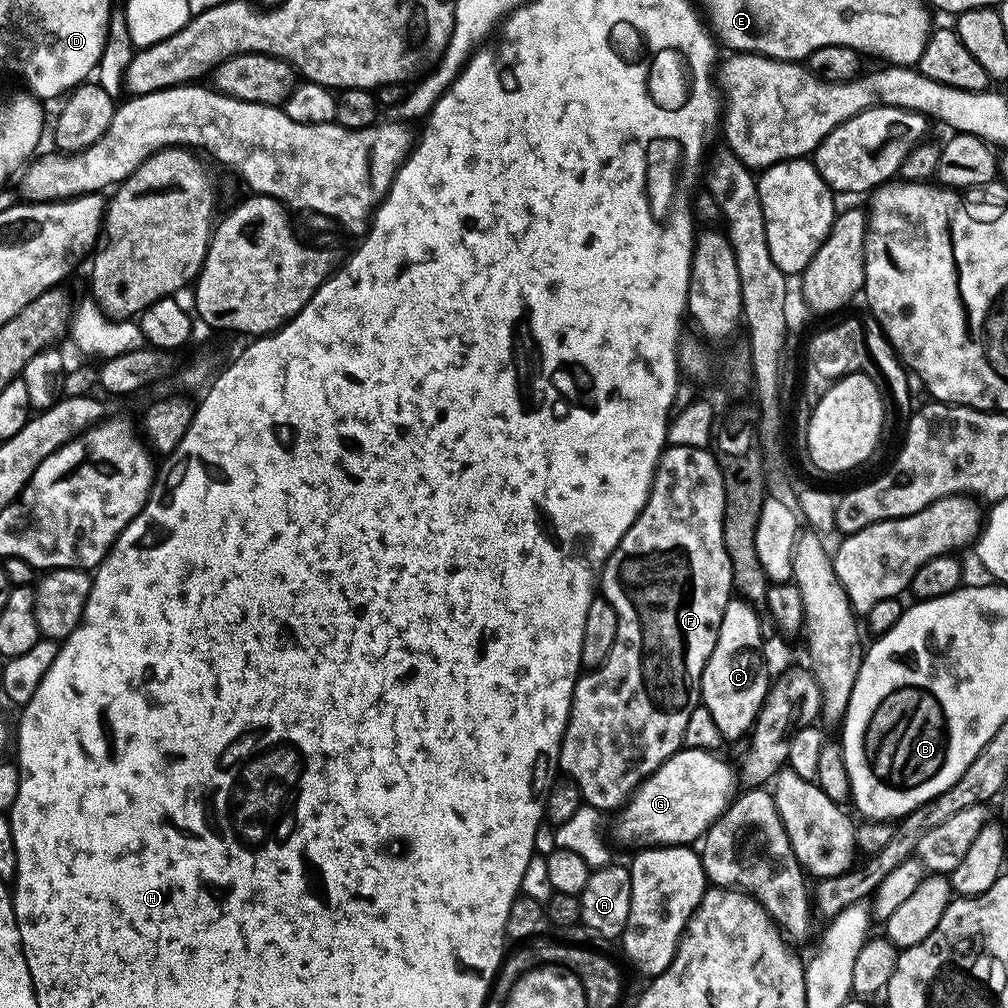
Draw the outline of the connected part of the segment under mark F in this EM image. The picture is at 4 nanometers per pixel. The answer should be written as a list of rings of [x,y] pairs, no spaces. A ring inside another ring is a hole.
[[[671,445],[665,447],[664,453],[654,474],[654,482],[650,490],[650,498],[646,498],[646,506],[642,506],[642,514],[634,518],[634,526],[622,534],[622,542],[610,554],[600,572],[599,591],[605,600],[614,606],[614,614],[618,614],[618,634],[614,638],[614,646],[610,646],[610,654],[595,671],[588,670],[581,675],[576,682],[572,709],[568,725],[562,738],[560,747],[559,771],[564,772],[569,781],[576,785],[580,792],[580,799],[585,805],[592,808],[613,808],[619,810],[627,804],[636,788],[666,758],[670,758],[684,744],[686,734],[686,722],[694,710],[701,707],[700,683],[702,682],[702,670],[710,658],[710,650],[714,650],[714,642],[718,642],[718,626],[722,626],[722,614],[726,610],[729,600],[733,599],[732,567],[730,558],[726,554],[726,542],[724,541],[724,507],[726,506],[726,490],[722,482],[722,470],[718,466],[715,455],[707,447],[695,448],[694,446]]]

